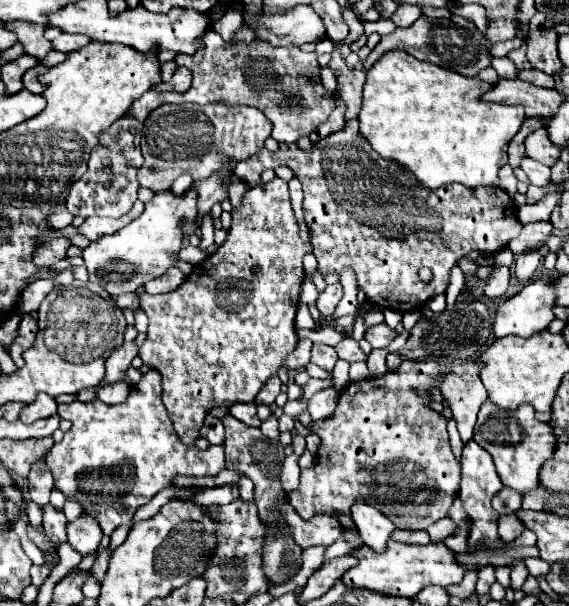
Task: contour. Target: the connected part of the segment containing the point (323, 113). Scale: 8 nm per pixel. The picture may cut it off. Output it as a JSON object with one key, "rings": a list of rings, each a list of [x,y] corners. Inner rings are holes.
{"rings":[[[207,31],[201,37],[203,47],[193,55],[179,53],[175,57],[177,67],[187,67],[193,73],[193,83],[185,93],[157,93],[147,91],[139,101],[131,105],[131,115],[143,119],[163,103],[171,103],[169,95],[175,95],[175,103],[225,103],[225,105],[249,105],[265,113],[273,123],[273,139],[279,143],[295,143],[301,137],[309,137],[317,125],[321,125],[335,109],[335,93],[327,91],[321,83],[317,53],[305,53],[297,45],[273,47],[261,39],[251,43],[225,43],[219,33]]]}

